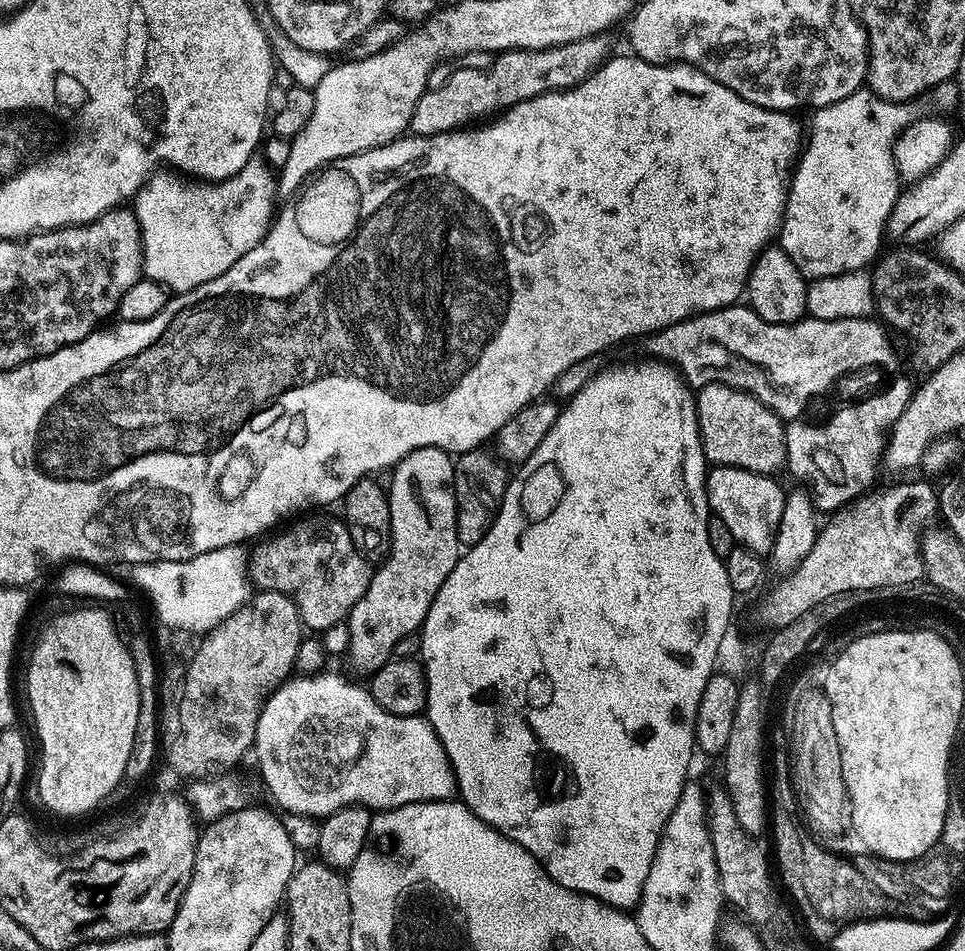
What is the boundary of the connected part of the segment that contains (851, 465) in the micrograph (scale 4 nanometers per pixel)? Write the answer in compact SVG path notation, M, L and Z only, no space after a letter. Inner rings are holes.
M896 380L889 388L860 400L857 404L848 404L840 408L828 424L815 428L805 422L792 422L785 427L786 472L796 480L808 484L813 504L821 513L835 513L843 509L863 488L868 487L876 474L876 464L881 463L886 443L886 433L894 422L906 410L910 387L904 380ZM812 464L820 472L812 472Z

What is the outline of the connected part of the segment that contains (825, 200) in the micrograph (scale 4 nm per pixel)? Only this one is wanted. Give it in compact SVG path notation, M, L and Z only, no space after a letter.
M865 86L842 98L842 102L811 113L812 129L809 132L807 129L806 143L790 172L778 233L779 247L792 259L805 281L847 277L867 269L881 255L880 243L886 240L888 219L902 194L902 181L892 160L892 146L914 119L914 113L908 108L911 107L907 103L884 100Z

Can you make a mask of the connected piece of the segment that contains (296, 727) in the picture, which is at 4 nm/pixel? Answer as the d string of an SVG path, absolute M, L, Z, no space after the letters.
M321 670L315 674L296 674L284 681L277 688L273 688L270 695L265 699L264 707L260 709L258 726L256 727L256 743L254 745L254 756L260 763L260 776L264 779L264 784L268 787L273 798L281 804L284 812L297 812L323 818L330 813L336 812L340 808L349 806L367 806L372 810L383 810L385 808L397 808L407 804L417 804L418 802L430 802L431 800L450 800L456 792L456 775L452 769L450 758L438 738L438 734L433 730L431 724L423 715L399 716L390 714L374 702L371 691L360 684L355 684L352 680L347 680L344 676L339 676L336 672Z

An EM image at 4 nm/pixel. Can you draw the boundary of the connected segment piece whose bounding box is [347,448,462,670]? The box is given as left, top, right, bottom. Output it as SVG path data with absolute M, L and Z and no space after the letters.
M419 448L406 454L406 458L399 460L391 471L393 486L387 493L392 548L387 558L373 571L366 594L358 598L358 606L350 610L347 618L350 630L348 652L354 663L361 664L362 667L368 668L367 670L375 670L387 664L396 644L402 642L402 638L419 633L442 582L450 578L450 570L454 570L462 555L462 545L456 533L456 494L452 491L453 457L441 448Z

